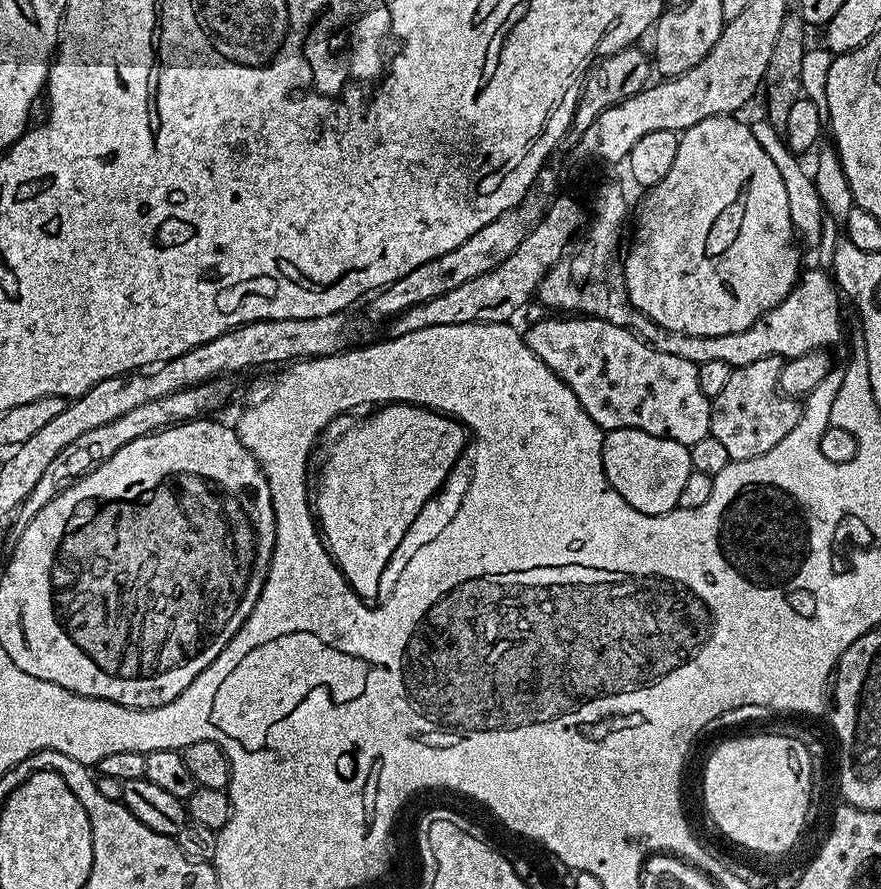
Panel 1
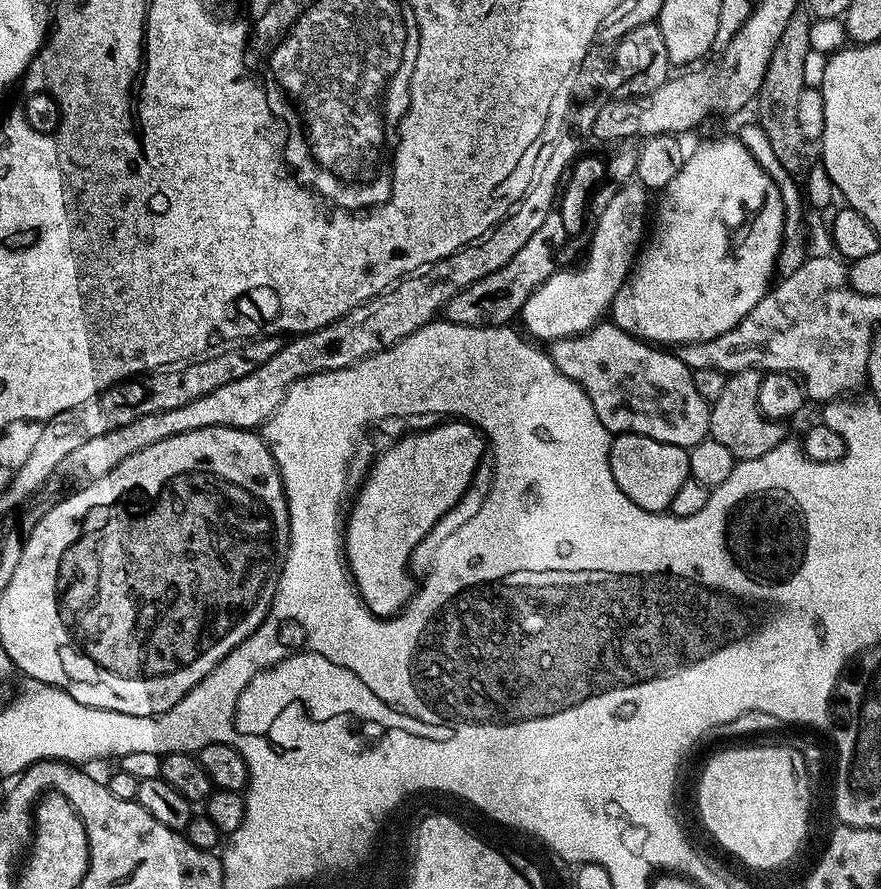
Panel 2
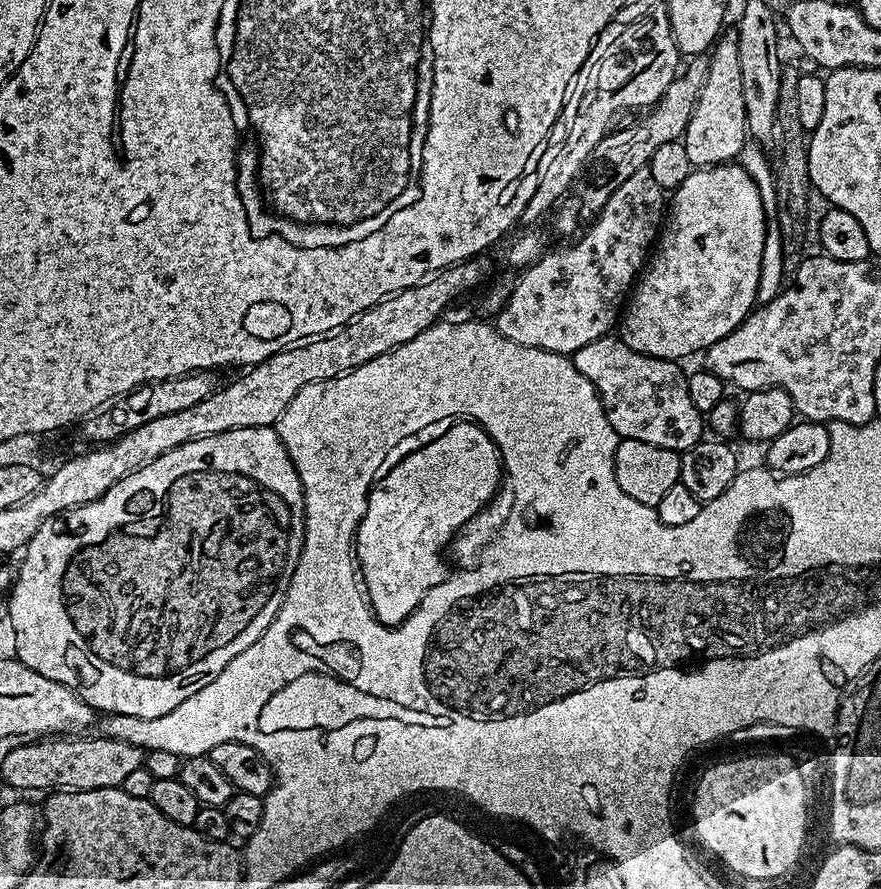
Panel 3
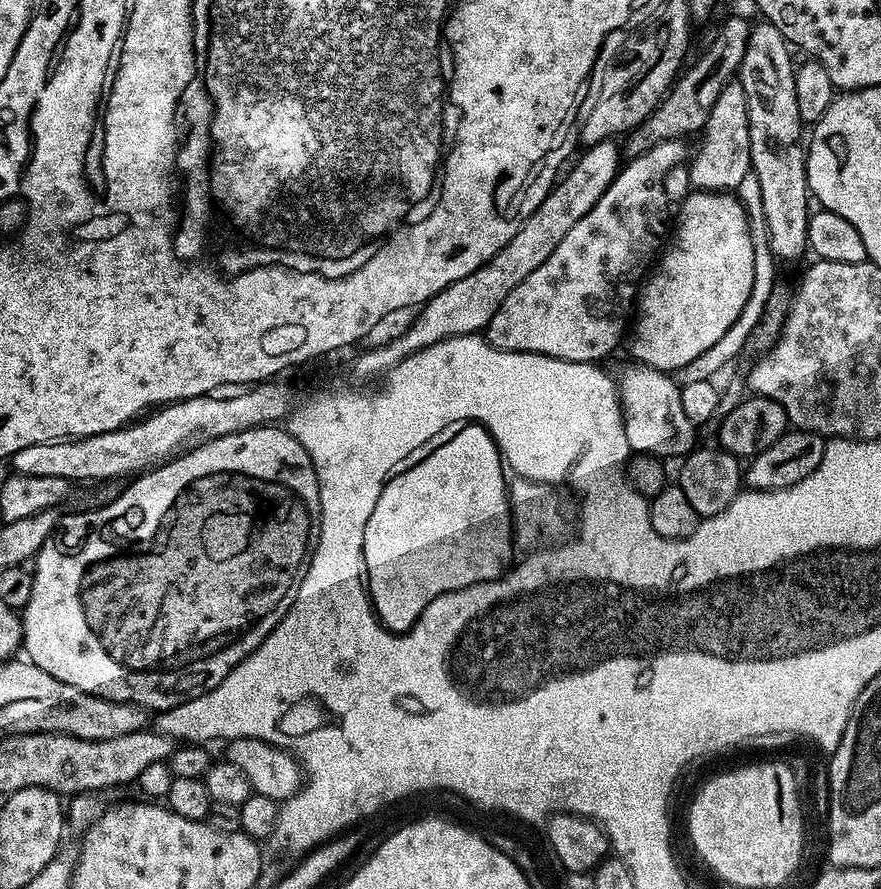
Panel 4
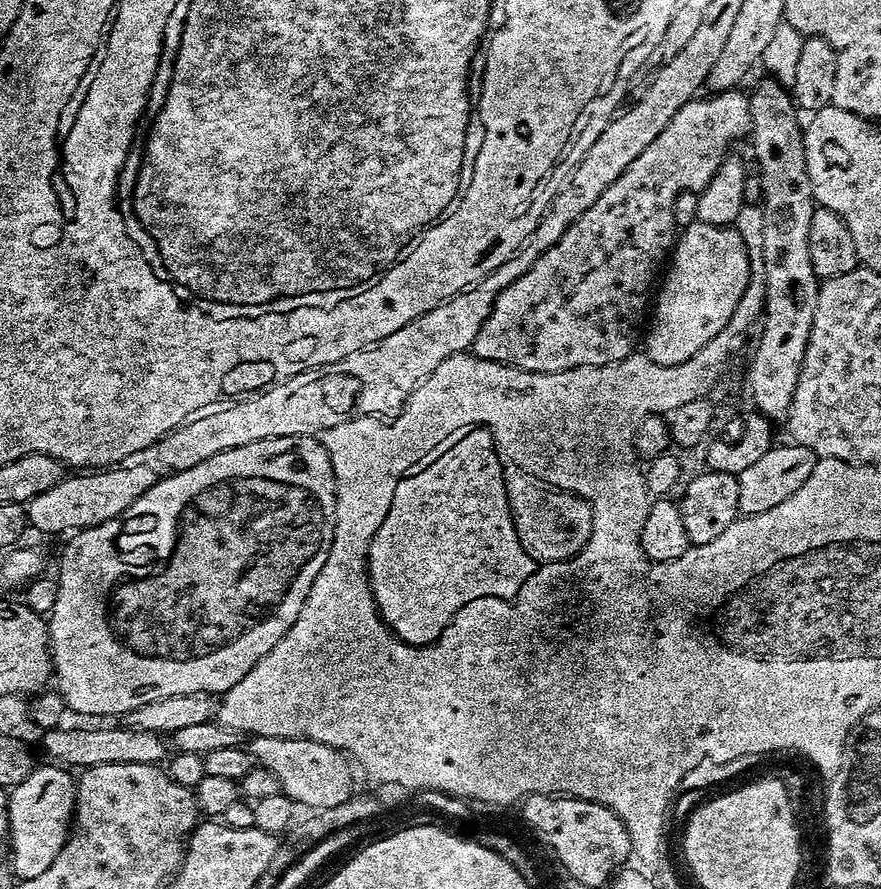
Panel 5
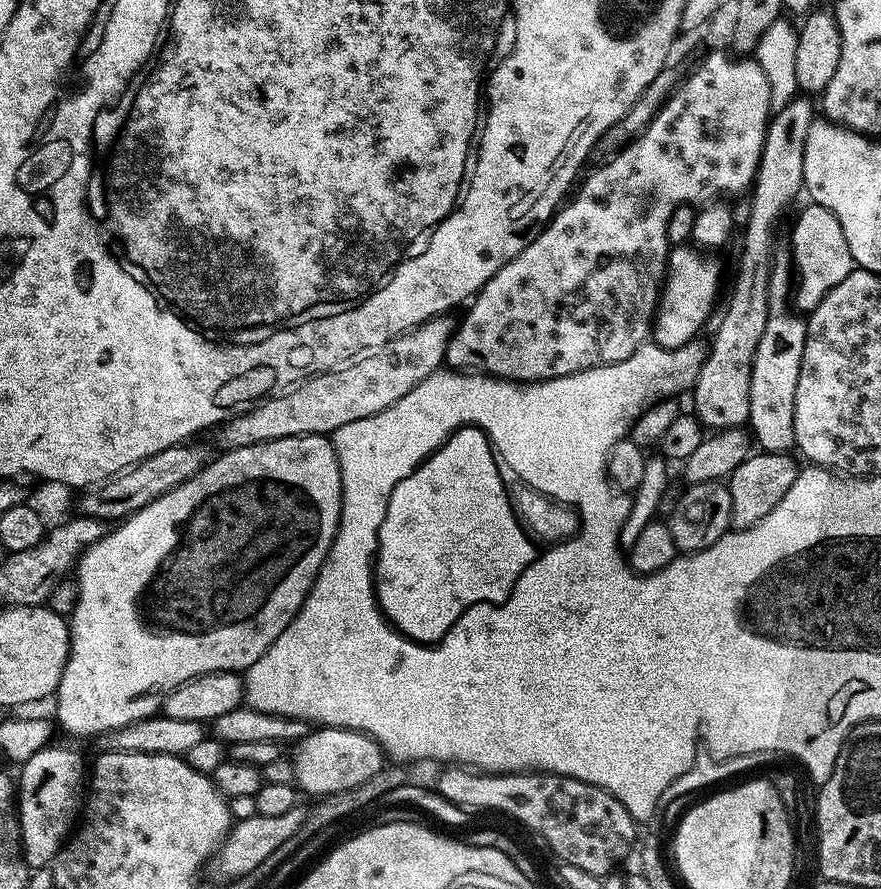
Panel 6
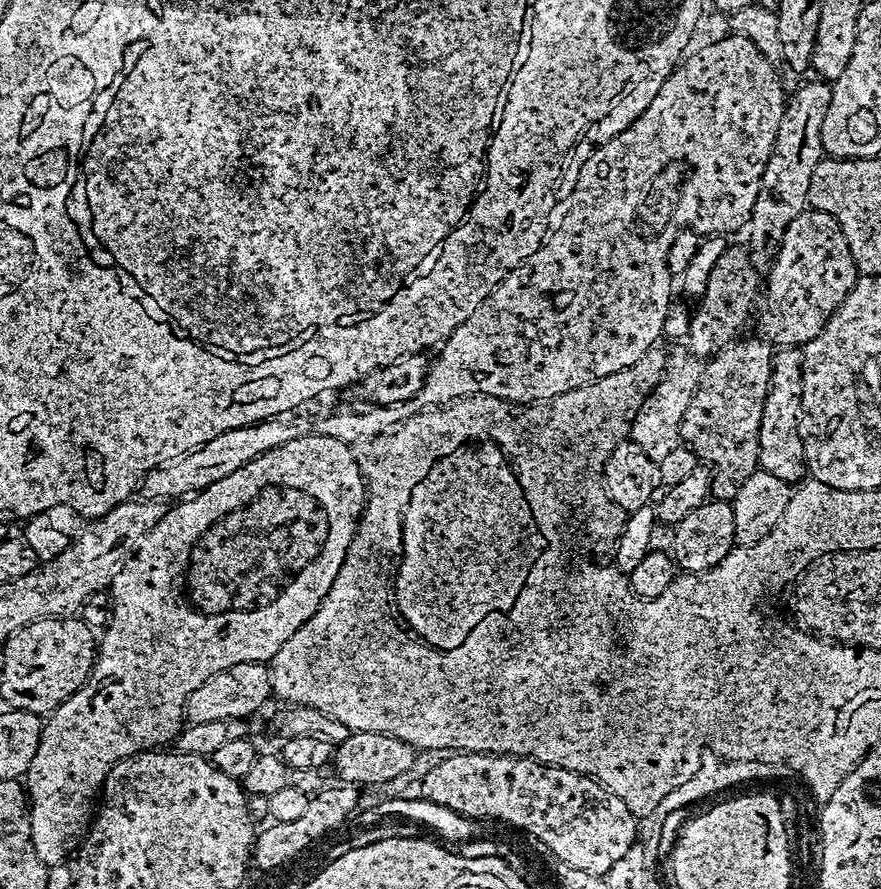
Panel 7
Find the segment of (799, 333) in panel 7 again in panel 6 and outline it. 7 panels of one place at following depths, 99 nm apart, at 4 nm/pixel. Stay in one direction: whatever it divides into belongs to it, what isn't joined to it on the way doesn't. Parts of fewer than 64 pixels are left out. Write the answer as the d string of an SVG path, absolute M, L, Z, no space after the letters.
M809 203L800 212L792 228L792 267L794 269L794 304L801 313L810 314L834 290L842 278L854 271L850 246L846 246L846 234L830 210L820 204Z

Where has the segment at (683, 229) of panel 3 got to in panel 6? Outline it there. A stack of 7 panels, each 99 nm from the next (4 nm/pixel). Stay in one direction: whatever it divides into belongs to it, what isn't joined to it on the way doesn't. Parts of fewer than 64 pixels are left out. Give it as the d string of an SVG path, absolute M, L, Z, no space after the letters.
M676 246L669 251L668 267L650 333L655 347L665 350L689 347L693 343L691 340L711 318L716 295L720 292L720 268L707 258L692 246Z

